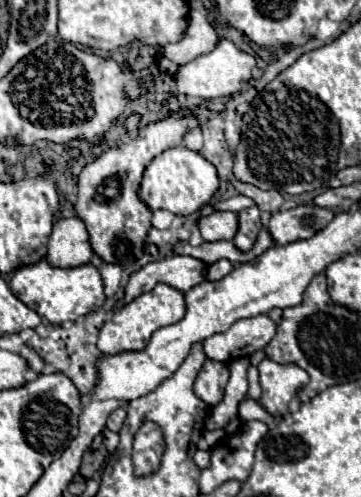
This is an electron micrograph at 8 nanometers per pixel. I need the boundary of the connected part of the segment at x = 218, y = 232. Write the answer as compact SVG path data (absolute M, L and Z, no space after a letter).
M213 212L199 220L199 230L205 242L233 240L239 228L239 218L235 212Z

